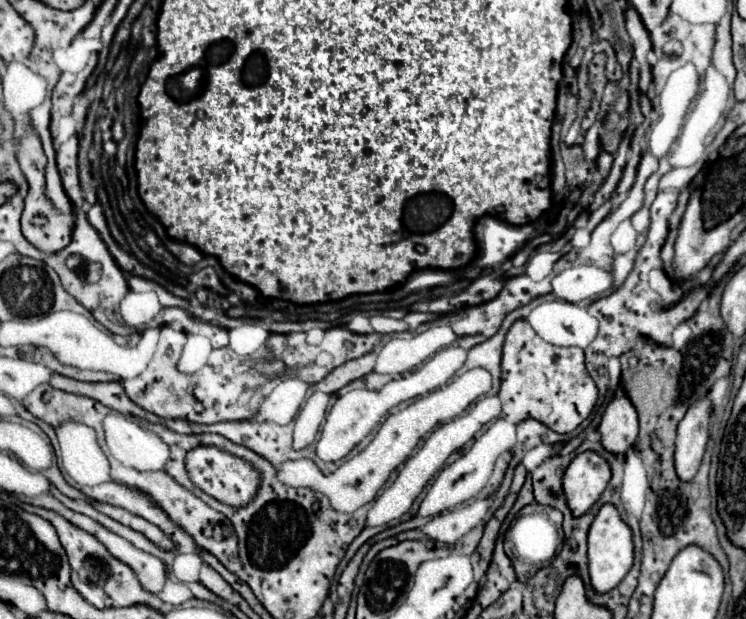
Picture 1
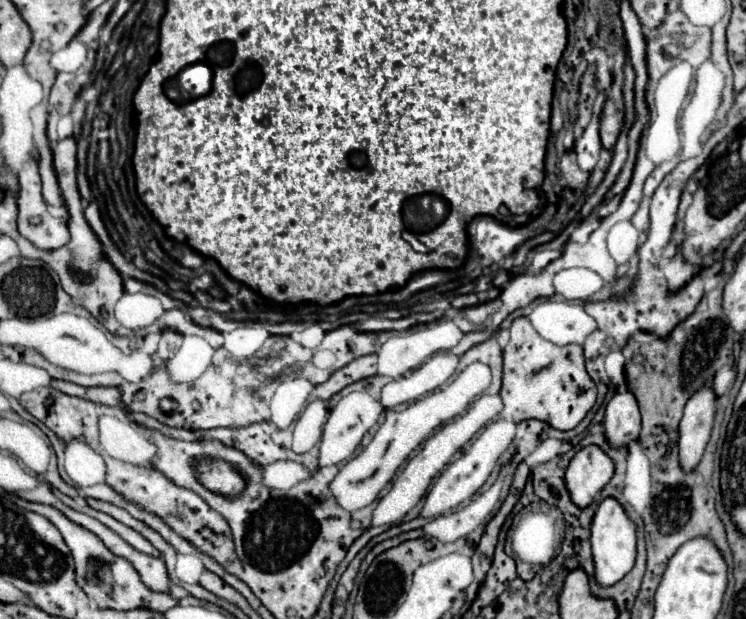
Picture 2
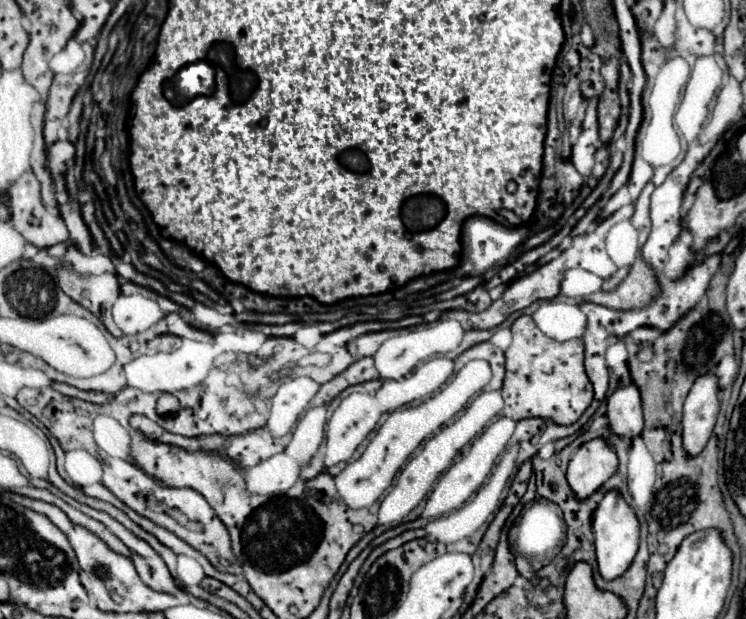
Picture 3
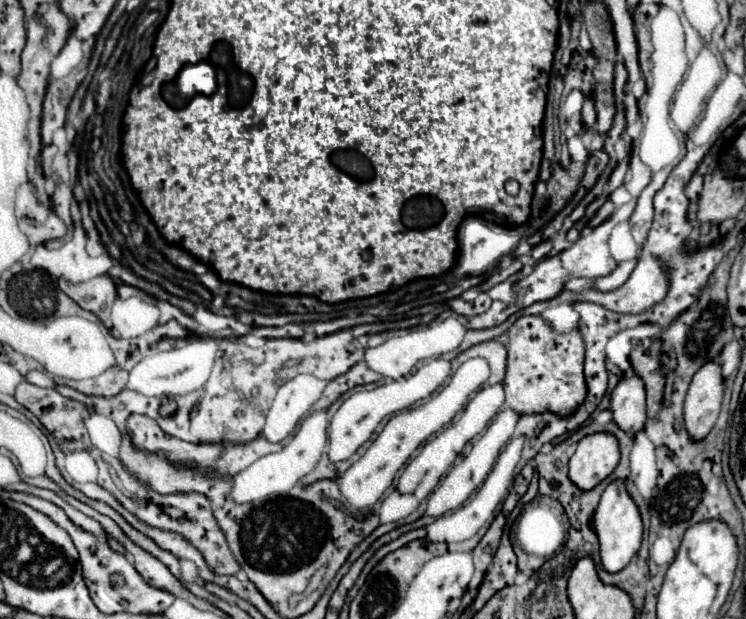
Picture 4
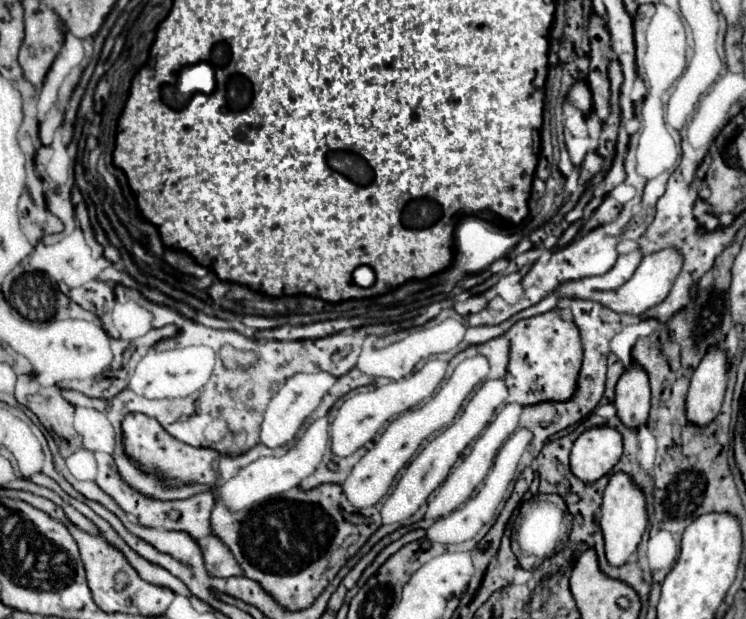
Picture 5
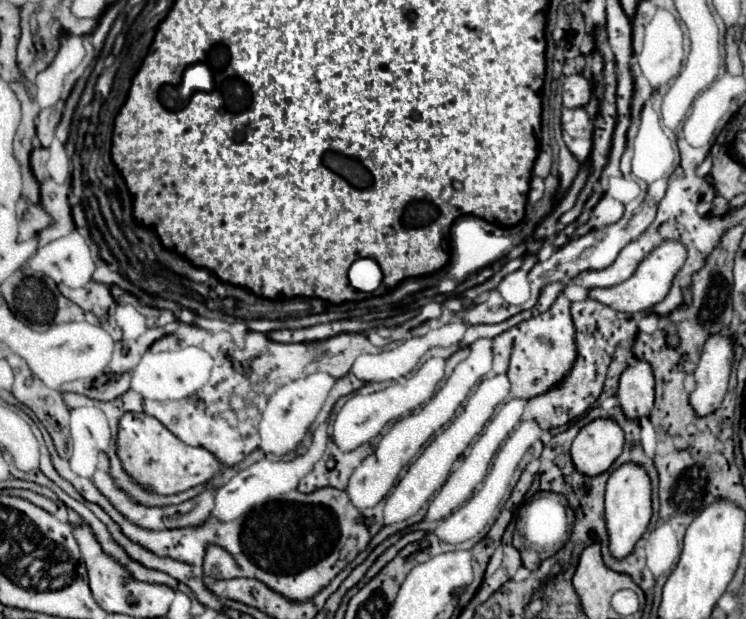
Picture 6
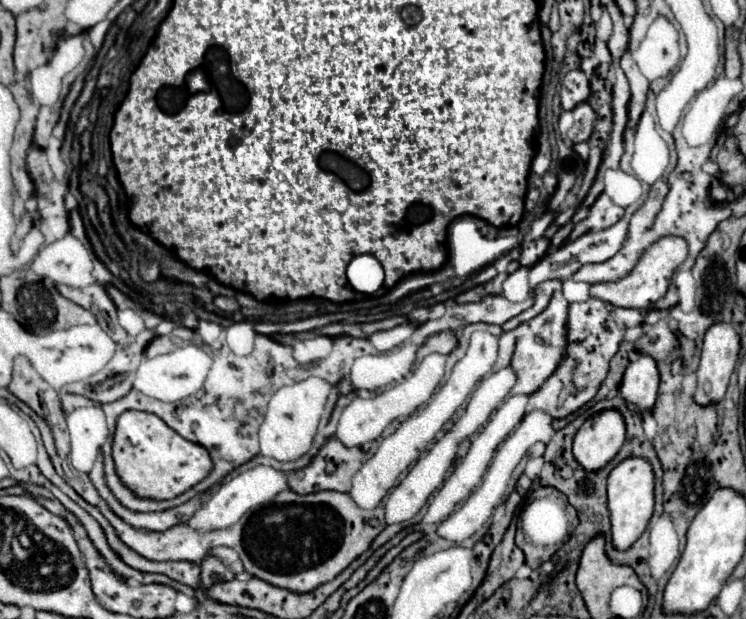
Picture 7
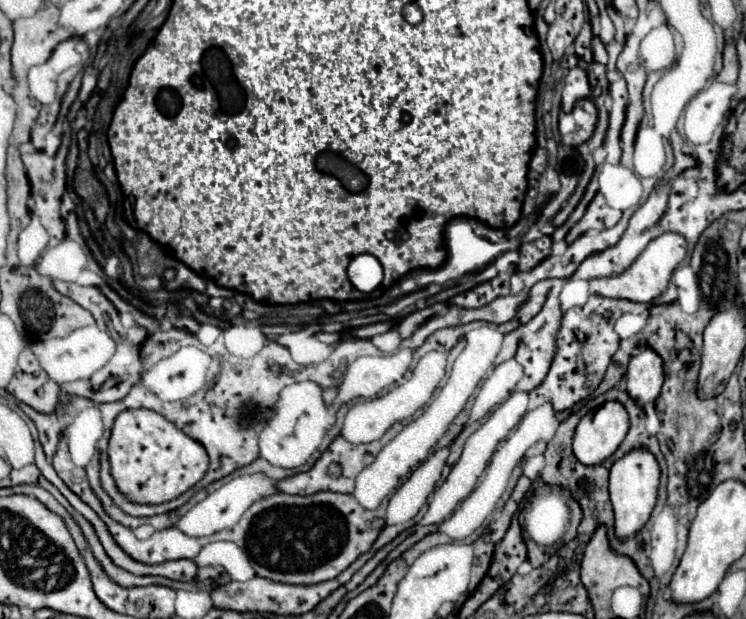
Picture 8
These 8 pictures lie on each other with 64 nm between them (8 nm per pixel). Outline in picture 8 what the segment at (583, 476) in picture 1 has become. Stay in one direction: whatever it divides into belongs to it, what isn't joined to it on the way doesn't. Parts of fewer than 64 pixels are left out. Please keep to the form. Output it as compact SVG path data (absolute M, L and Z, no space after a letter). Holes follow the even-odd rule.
M608 402L580 420L574 434L574 456L586 466L602 464L616 452L626 432L628 414L620 404Z

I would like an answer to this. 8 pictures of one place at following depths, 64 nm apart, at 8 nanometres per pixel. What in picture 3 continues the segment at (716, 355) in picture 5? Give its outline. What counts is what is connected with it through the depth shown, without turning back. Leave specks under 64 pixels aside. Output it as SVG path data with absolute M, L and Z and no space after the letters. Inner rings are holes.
M702 376L700 380L696 380L692 392L684 402L682 442L688 456L698 456L712 436L712 428L720 410L718 390L720 388L716 376Z

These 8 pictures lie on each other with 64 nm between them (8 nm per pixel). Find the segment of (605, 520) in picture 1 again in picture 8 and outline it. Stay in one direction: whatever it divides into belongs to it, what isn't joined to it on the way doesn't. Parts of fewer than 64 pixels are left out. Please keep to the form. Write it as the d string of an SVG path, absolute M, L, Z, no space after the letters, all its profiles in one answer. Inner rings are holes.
M628 452L628 456L622 456L620 460L614 462L614 466L610 468L610 502L614 508L616 538L624 540L642 530L642 526L648 522L654 510L658 484L660 484L660 468L650 452Z

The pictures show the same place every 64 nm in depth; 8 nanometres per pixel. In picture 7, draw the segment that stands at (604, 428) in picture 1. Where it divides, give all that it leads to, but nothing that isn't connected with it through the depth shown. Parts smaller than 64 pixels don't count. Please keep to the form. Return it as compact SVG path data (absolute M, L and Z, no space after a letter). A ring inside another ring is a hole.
M640 356L640 360L630 362L620 384L620 396L624 398L628 410L650 410L656 402L658 382L660 376L656 372L656 362L650 356Z

